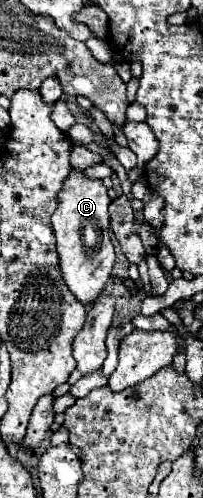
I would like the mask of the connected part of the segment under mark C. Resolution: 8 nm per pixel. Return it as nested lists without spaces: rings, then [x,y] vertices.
[[[71,170],[65,188],[59,192],[59,208],[51,216],[57,238],[59,270],[67,288],[85,306],[91,306],[101,296],[115,264],[115,250],[109,232],[109,204],[111,198],[101,180],[91,180],[83,176],[81,170]]]

